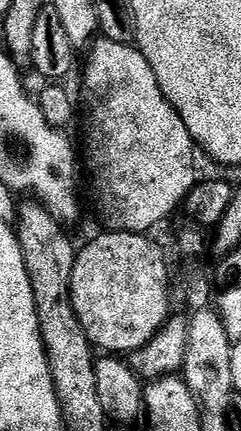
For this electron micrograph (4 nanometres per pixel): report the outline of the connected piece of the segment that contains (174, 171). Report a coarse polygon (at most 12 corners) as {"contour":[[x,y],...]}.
{"contour":[[139,48],[84,68],[103,227],[151,233],[198,182]]}

